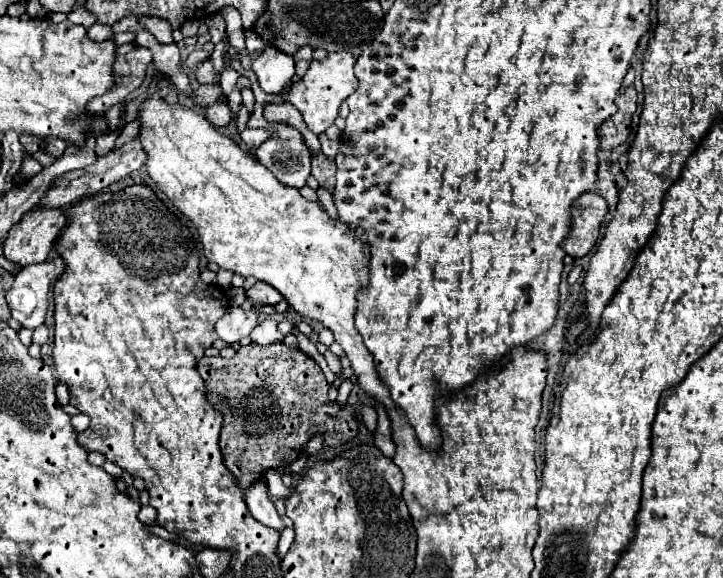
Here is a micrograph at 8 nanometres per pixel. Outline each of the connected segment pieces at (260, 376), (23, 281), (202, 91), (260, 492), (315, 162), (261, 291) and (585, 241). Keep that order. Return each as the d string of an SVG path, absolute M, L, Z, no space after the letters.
M250 342L232 358L204 356L198 362L198 372L212 390L208 394L210 402L224 416L220 450L224 464L236 476L242 490L264 472L292 464L312 436L326 432L324 448L330 448L344 444L358 432L358 422L352 420L352 412L348 410L342 416L344 412L330 402L330 386L320 366L298 348L284 346L282 342L270 346Z
M56 258L56 264L34 264L22 268L16 274L12 288L6 292L6 300L12 318L18 320L24 328L36 330L44 324L44 316L48 310L48 288L56 282L62 270L62 258Z
M200 86L198 92L192 96L192 102L200 108L208 106L208 104L214 104L216 100L220 100L224 94L222 94L222 88L220 86Z
M260 478L256 480L248 490L246 490L246 504L248 504L248 510L250 514L260 522L260 524L266 524L274 530L282 530L284 528L284 522L282 518L278 516L270 496L268 496L268 488L266 488L266 482Z
M318 154L312 158L312 174L320 182L320 186L326 186L328 190L334 188L334 172L336 172L336 162L328 160L324 154Z
M256 282L246 292L246 296L256 304L270 304L270 306L274 306L274 304L278 304L278 300L282 300L282 294L276 288L266 286L266 282Z
M592 192L582 194L572 206L572 234L562 244L564 252L572 258L586 256L600 236L600 226L606 214L608 204L602 196Z

